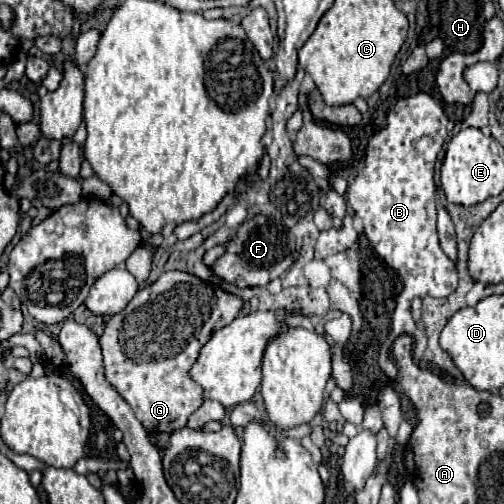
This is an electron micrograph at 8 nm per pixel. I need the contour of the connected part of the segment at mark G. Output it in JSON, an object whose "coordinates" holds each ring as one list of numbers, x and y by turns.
{"coordinates":[[165,272,151,286,139,290,133,300,117,314,113,314,99,338,103,350,105,378,133,408,135,418,145,426,147,432,173,432,187,424,187,418,203,404,203,390,189,378,189,368,199,356,201,346,211,338,223,316,235,318,241,308,241,300,223,292,221,288,201,282,197,276,187,272]]}

